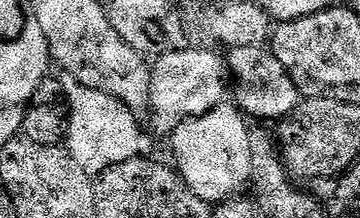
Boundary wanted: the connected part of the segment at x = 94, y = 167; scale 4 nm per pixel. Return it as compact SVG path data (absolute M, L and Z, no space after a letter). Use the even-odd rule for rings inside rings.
M70 80L70 134L68 151L80 166L91 176L108 170L120 162L128 162L139 155L138 147L142 144L142 132L138 129L135 113L116 98Z

